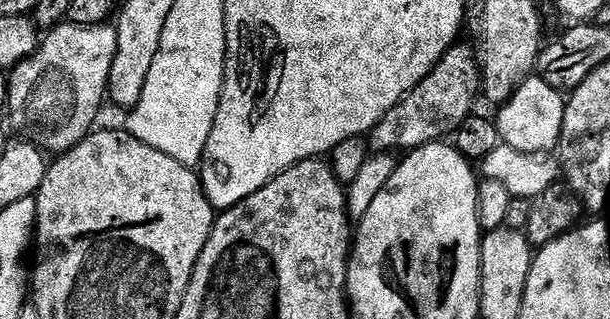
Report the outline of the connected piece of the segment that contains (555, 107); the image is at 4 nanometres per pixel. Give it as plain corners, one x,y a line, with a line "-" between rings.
529,76
500,107
495,117
498,139
504,145
528,154
549,154
558,149
563,128
566,99
562,91
552,90
543,79

